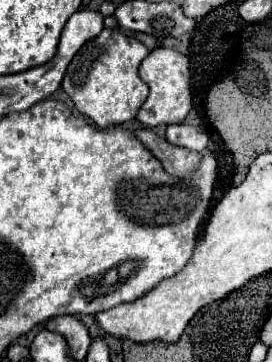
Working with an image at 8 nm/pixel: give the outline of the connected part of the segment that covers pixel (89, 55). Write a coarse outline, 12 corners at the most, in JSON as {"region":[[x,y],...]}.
{"region":[[102,30],[62,80],[100,130],[136,118],[148,98],[148,48]]}

